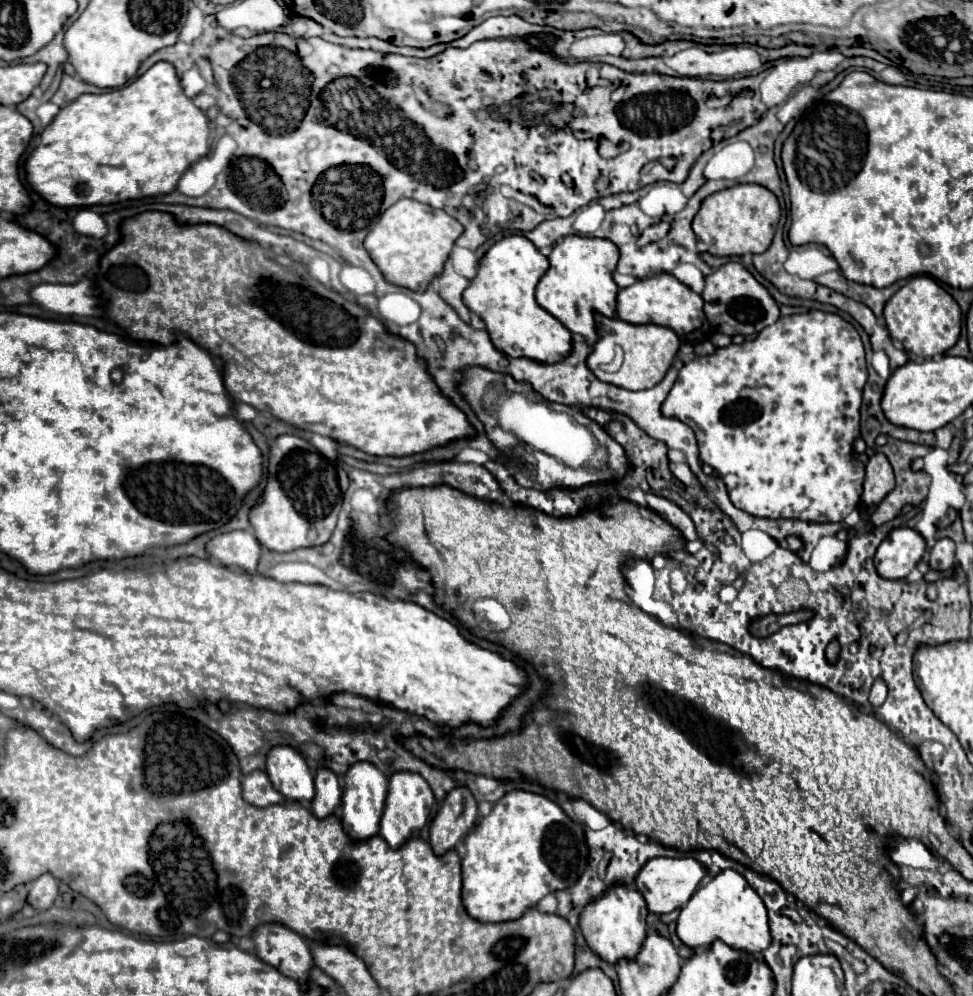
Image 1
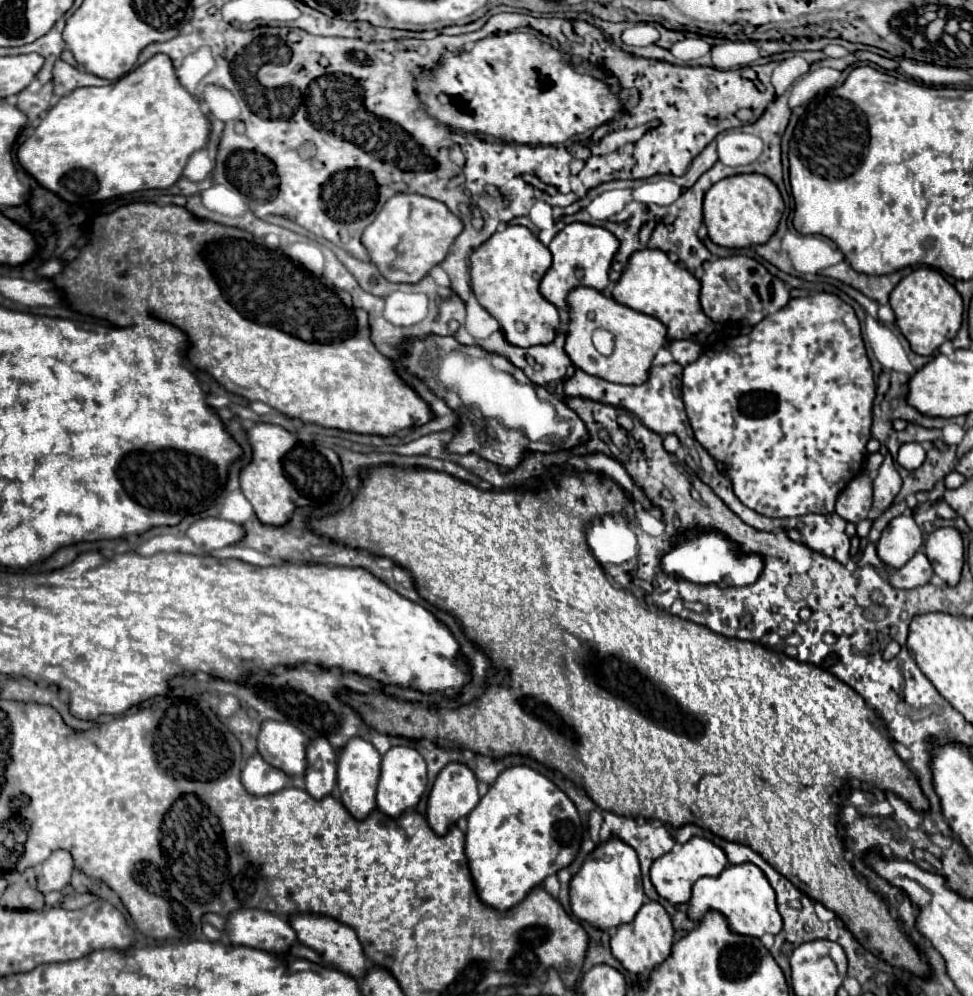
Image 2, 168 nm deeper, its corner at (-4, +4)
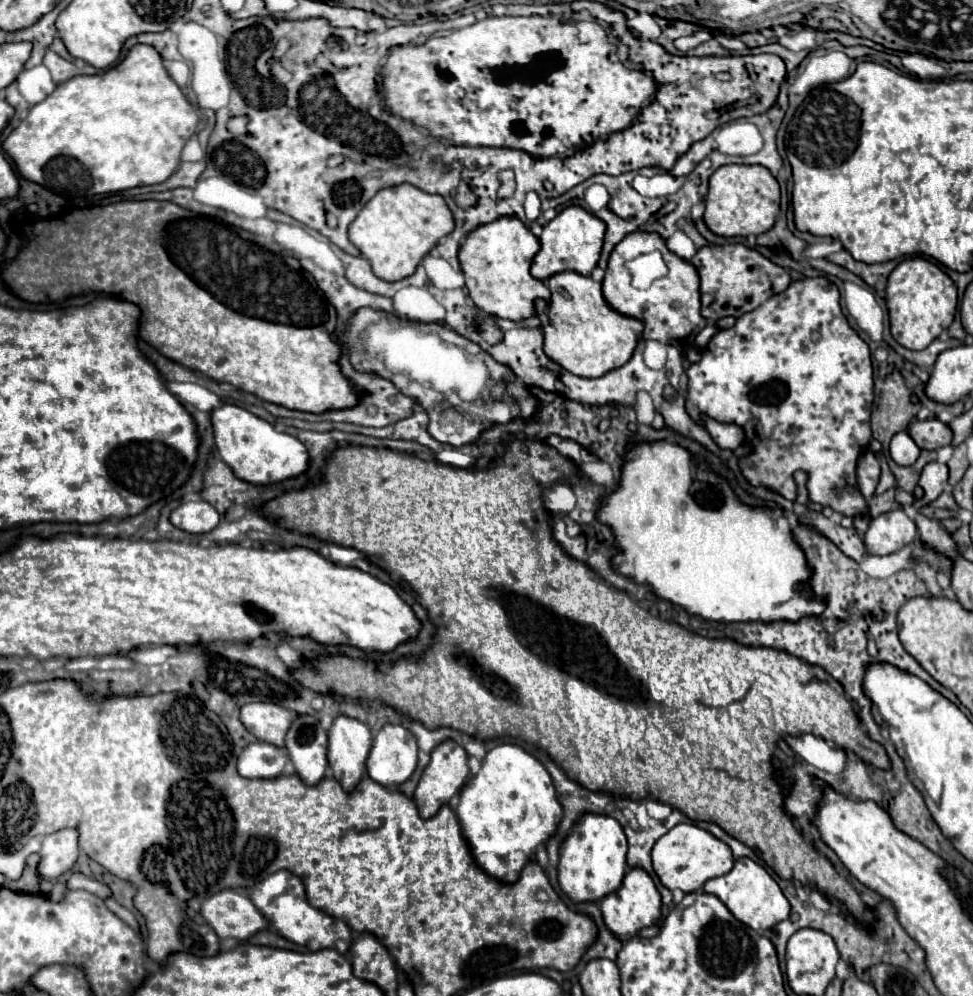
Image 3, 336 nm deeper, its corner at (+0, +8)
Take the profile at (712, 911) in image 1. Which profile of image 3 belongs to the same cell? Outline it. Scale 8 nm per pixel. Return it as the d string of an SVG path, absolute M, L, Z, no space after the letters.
M739 858L731 872L719 878L711 878L703 886L703 890L717 896L739 922L753 930L769 930L777 922L789 918L789 902L783 896L779 884L769 876L769 872L761 864L753 862L751 858Z

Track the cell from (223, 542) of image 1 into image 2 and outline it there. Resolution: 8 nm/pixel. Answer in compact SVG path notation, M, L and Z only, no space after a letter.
M199 518L185 532L203 552L231 546L243 538L243 528L223 518Z

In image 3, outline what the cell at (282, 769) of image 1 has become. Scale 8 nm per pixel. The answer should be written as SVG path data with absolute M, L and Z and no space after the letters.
M253 702L241 708L241 722L257 740L283 748L291 712L271 702Z

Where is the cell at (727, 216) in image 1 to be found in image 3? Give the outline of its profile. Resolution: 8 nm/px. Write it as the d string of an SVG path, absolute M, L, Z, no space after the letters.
M721 166L709 178L709 192L705 198L705 224L717 236L749 236L763 234L773 228L779 214L779 184L763 166Z

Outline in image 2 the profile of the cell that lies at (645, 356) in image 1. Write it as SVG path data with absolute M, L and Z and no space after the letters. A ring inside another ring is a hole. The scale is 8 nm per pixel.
M577 286L567 294L567 320L569 330L565 338L565 352L571 362L583 372L619 384L641 384L647 380L653 356L667 346L667 328L659 324L653 316L635 312L619 302L615 302L605 292L599 292L589 286ZM595 330L607 330L615 338L615 348L611 356L603 356L595 350L591 334Z

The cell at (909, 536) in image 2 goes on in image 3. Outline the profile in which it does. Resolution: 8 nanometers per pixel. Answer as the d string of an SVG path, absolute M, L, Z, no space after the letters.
M899 508L873 518L863 538L867 552L877 556L899 552L905 544L915 540L917 540L917 526Z

